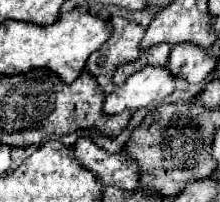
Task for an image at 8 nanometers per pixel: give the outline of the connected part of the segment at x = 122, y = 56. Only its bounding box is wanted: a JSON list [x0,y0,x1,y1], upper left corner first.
[85,16,145,96]

